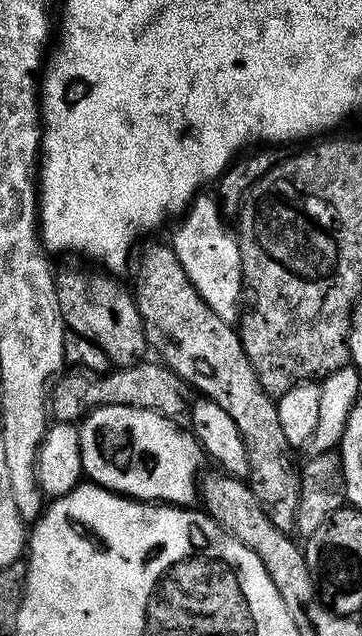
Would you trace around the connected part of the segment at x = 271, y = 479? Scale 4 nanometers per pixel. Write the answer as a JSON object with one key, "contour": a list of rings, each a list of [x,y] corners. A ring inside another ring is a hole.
{"contour":[[[156,245],[153,249],[148,249],[144,253],[144,258],[140,261],[140,270],[136,273],[136,289],[134,285],[134,296],[136,299],[136,306],[140,312],[140,317],[144,321],[144,334],[148,336],[149,346],[154,350],[159,360],[162,362],[165,369],[169,373],[175,375],[181,382],[185,381],[188,385],[193,385],[197,389],[197,394],[203,395],[207,400],[218,403],[218,407],[222,407],[222,411],[226,411],[230,415],[230,419],[234,419],[234,423],[238,427],[238,431],[242,435],[242,443],[246,447],[246,455],[248,456],[248,472],[250,474],[250,488],[252,494],[256,497],[256,502],[258,502],[264,509],[264,514],[270,519],[270,523],[274,523],[274,527],[278,527],[282,532],[286,534],[291,534],[296,528],[296,512],[298,511],[298,499],[300,498],[300,469],[298,468],[298,461],[292,458],[292,453],[294,453],[294,446],[286,439],[285,433],[282,431],[282,422],[278,420],[278,411],[276,410],[276,401],[268,396],[268,393],[262,386],[260,386],[260,380],[258,375],[254,371],[254,367],[250,363],[250,359],[246,355],[246,351],[242,347],[240,342],[239,334],[235,328],[231,329],[229,322],[225,318],[217,317],[213,313],[212,309],[209,308],[204,301],[200,300],[200,296],[196,294],[196,288],[190,283],[186,271],[178,263],[176,258],[176,253],[172,248],[165,247],[164,249],[160,245]]]}

